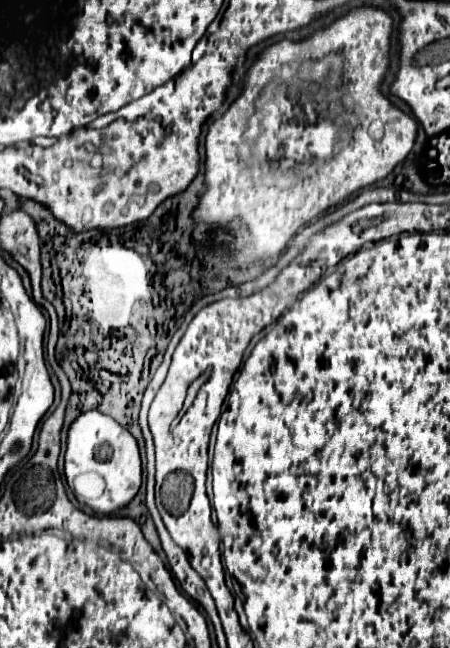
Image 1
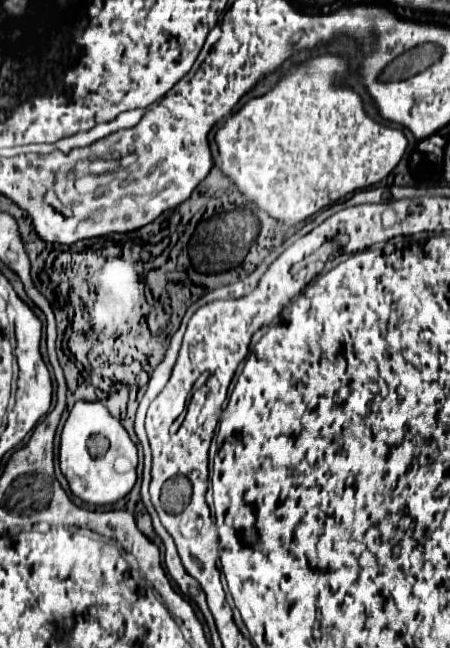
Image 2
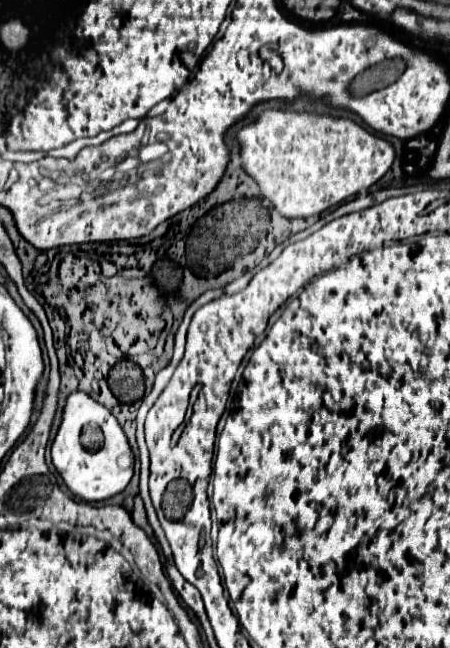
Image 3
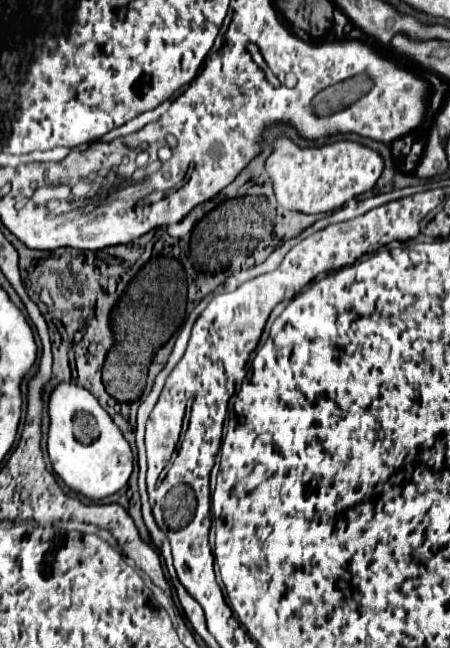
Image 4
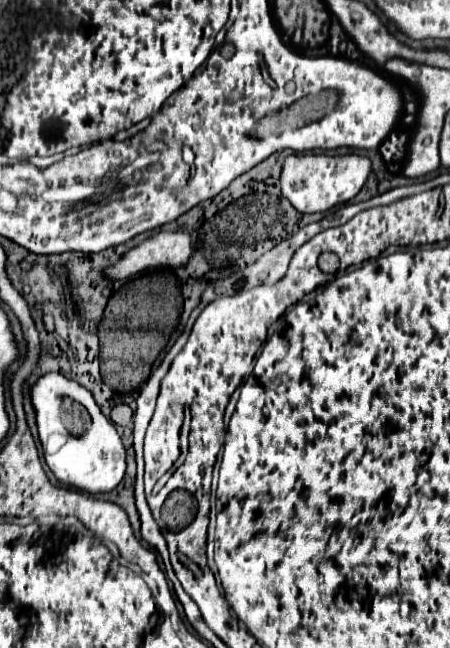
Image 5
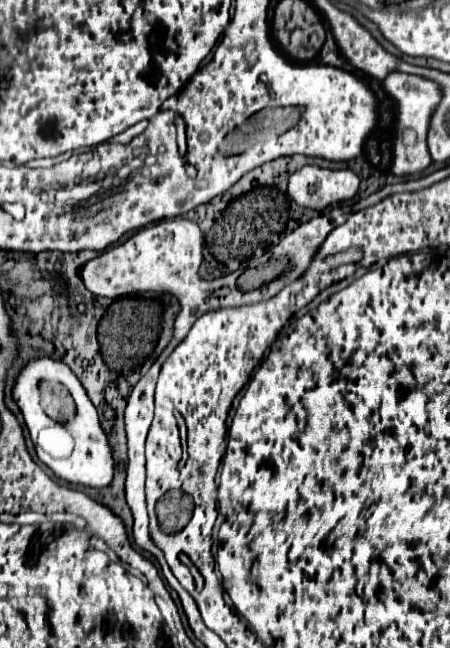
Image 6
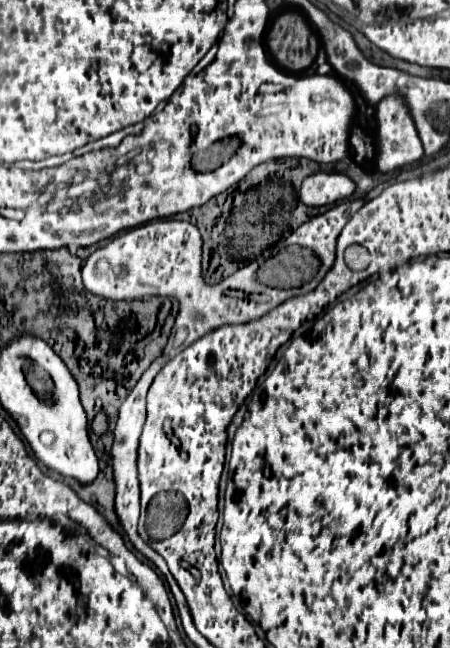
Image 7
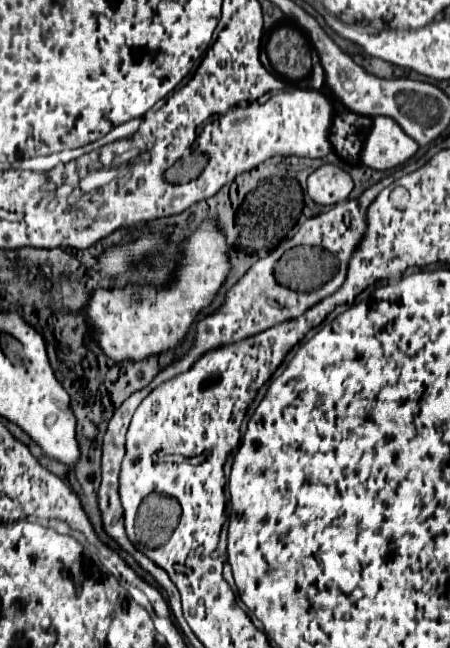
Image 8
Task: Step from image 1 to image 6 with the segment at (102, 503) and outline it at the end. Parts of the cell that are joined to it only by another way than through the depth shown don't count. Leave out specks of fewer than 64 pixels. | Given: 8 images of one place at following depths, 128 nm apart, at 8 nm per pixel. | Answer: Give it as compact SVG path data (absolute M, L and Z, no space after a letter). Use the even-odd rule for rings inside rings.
M40 358L40 360L32 360L18 376L16 386L12 390L12 396L16 400L16 404L20 406L22 414L24 414L24 422L30 430L30 438L36 446L36 454L38 458L64 482L70 484L80 484L80 486L90 486L90 488L104 488L112 482L114 478L114 456L112 456L112 446L108 442L108 436L100 424L100 416L98 410L94 408L92 400L88 398L84 386L80 384L80 380L72 374L72 370L64 364L64 362L54 362L50 358ZM40 380L58 380L60 384L64 384L68 388L68 392L72 394L74 402L76 402L76 418L68 424L60 424L56 420L52 420L42 404L40 404Z

